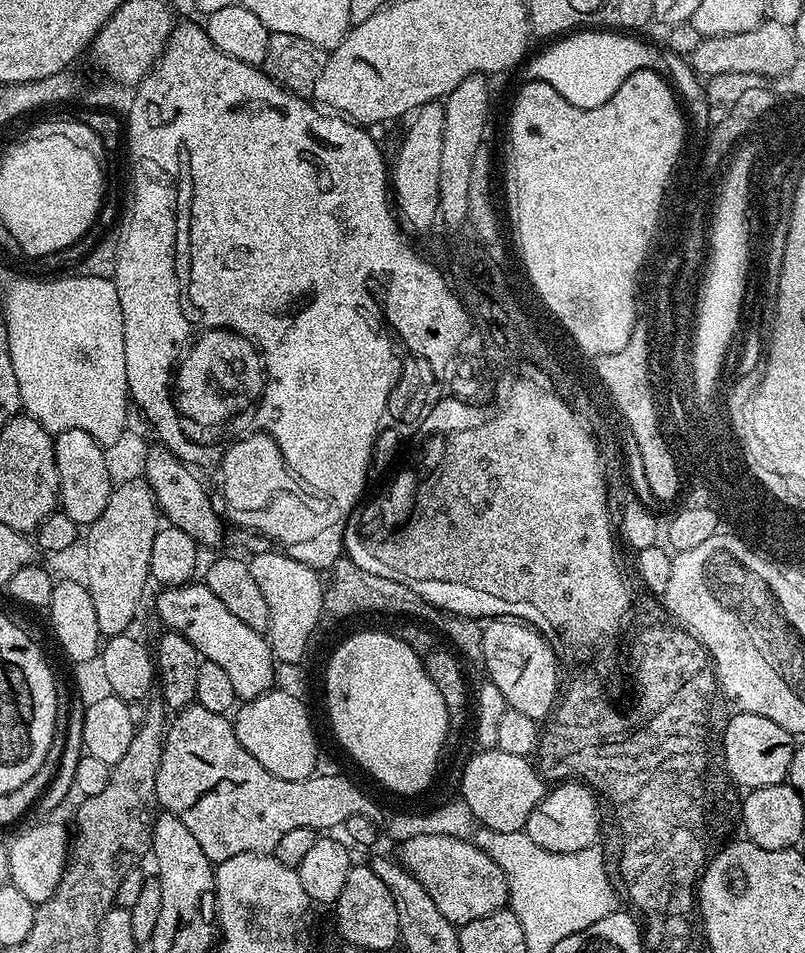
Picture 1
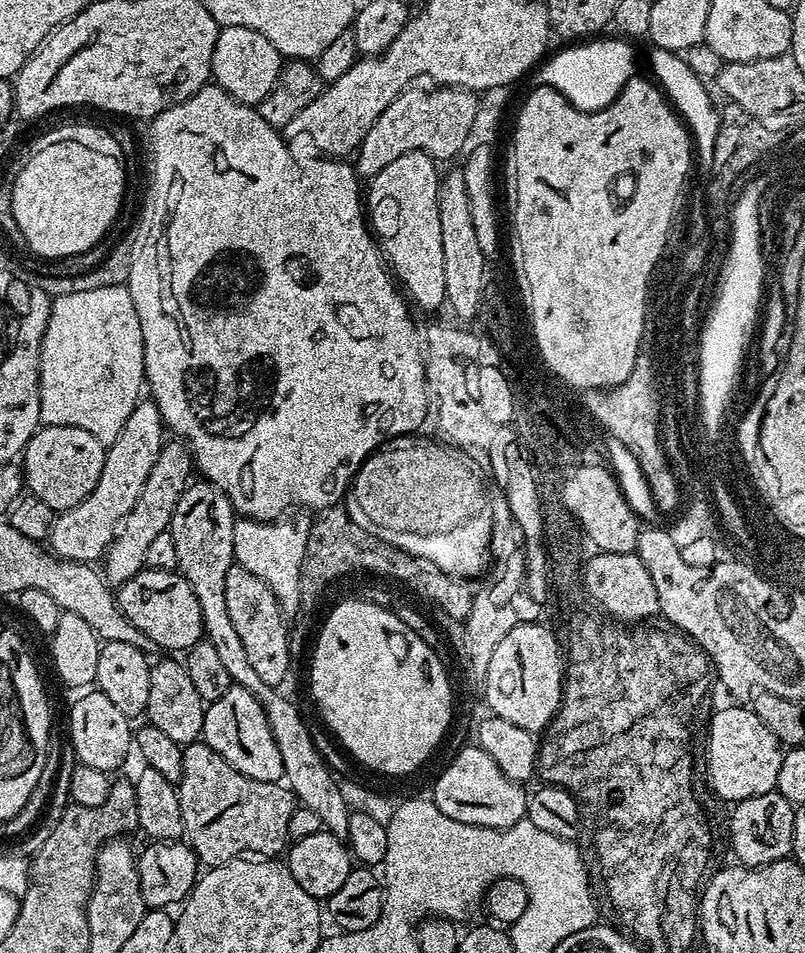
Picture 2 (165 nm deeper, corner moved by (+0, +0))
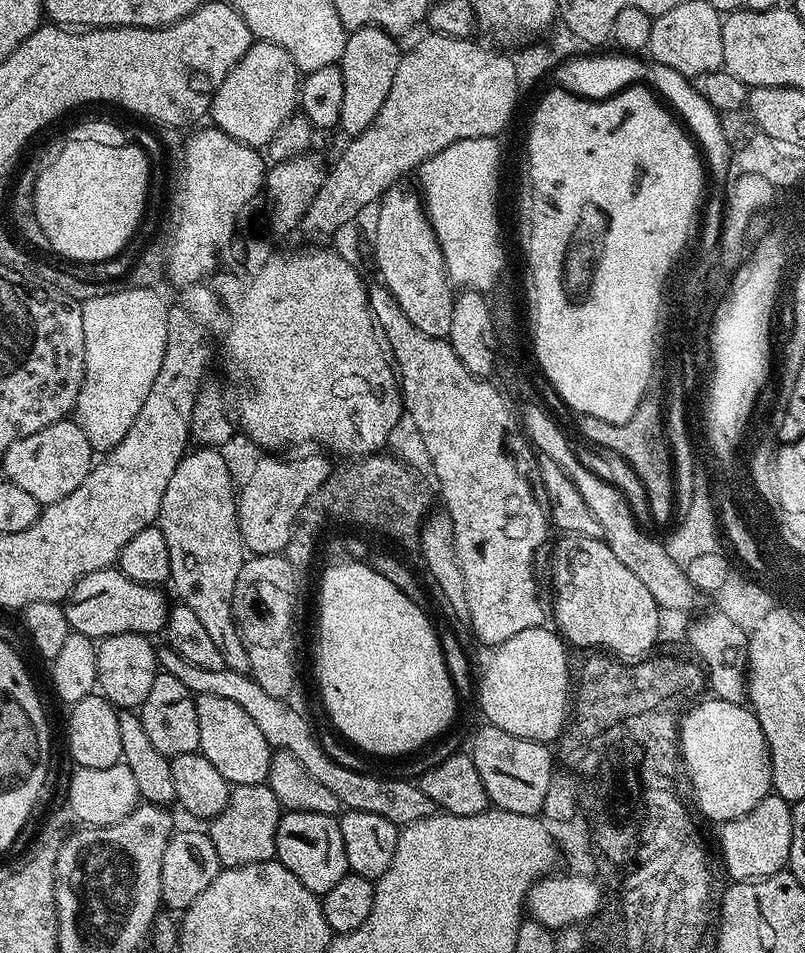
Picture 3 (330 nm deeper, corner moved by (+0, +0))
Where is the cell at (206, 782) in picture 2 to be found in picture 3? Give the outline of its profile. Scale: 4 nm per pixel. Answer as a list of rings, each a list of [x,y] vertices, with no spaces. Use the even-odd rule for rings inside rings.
[[[267,783],[238,784],[231,789],[228,805],[210,820],[206,833],[213,840],[214,848],[224,868],[237,868],[243,864],[266,862],[276,854],[276,831],[282,815],[278,798]]]

